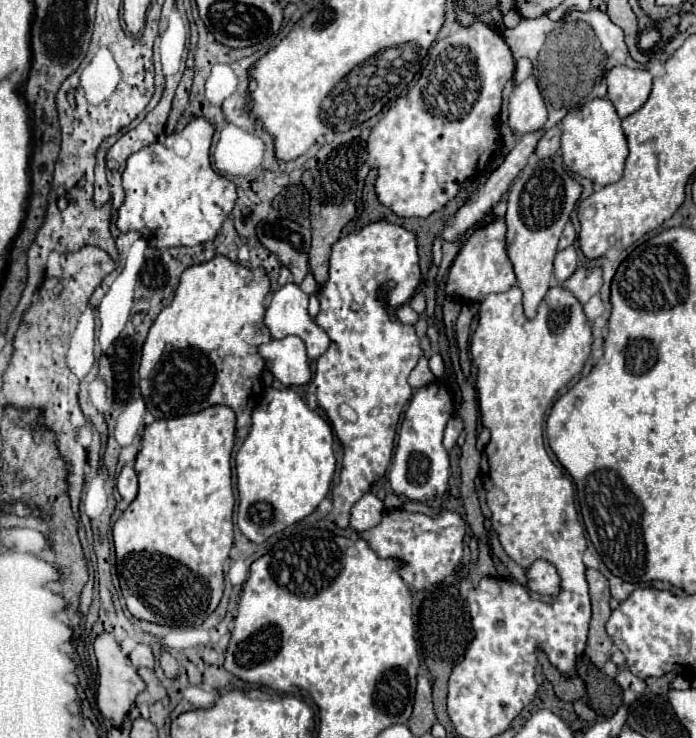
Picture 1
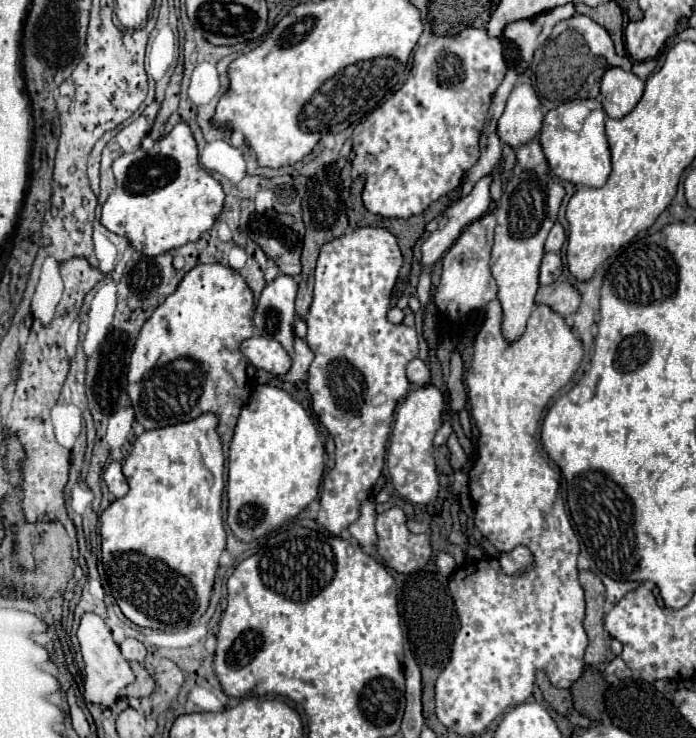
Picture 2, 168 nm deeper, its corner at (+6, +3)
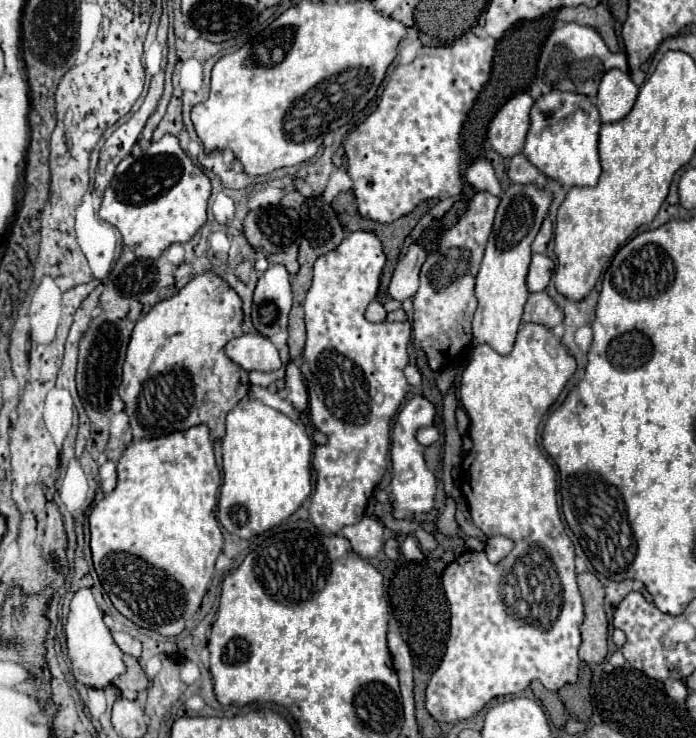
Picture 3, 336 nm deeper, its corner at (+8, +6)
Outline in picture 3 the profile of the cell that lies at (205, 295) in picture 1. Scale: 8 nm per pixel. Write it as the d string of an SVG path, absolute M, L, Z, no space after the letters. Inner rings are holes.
M213 272L195 276L175 296L171 296L169 300L161 300L135 322L127 346L127 358L123 364L123 380L119 386L119 396L125 404L133 438L161 438L199 424L205 424L209 428L211 440L223 438L225 416L245 394L245 388L241 386L241 368L231 362L223 350L231 338L243 334L241 322L243 310L237 292L231 290Z

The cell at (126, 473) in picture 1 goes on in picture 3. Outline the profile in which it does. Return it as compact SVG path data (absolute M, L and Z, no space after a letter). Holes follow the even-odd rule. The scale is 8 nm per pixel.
M107 460L101 468L99 468L99 478L101 478L101 488L105 494L113 492L115 484L117 484L117 470L115 470L115 462Z

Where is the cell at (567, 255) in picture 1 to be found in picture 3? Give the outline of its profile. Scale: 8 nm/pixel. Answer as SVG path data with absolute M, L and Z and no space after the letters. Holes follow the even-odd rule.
M533 254L531 264L529 264L529 274L527 274L527 288L529 292L541 292L549 284L551 272L553 272L553 262L545 254Z

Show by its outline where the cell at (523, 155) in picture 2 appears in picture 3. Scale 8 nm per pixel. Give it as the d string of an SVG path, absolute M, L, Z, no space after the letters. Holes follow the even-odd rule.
M517 154L509 162L507 176L513 184L535 184L535 180L539 176L539 170L523 154Z

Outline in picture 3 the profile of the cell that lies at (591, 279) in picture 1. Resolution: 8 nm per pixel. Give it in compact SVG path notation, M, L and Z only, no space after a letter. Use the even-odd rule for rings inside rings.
M543 290L537 294L529 294L525 312L523 312L523 322L535 322L535 324L543 324L547 328L555 328L557 324L563 322L563 312Z

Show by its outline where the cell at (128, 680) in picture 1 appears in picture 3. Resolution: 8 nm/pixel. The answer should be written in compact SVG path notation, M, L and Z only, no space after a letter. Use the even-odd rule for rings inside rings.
M89 588L77 590L69 604L65 638L67 638L67 656L71 660L71 670L73 670L73 676L77 678L77 682L91 686L91 688L105 688L117 676L121 676L125 672L123 652L113 642L113 636L103 622L103 612L97 606Z

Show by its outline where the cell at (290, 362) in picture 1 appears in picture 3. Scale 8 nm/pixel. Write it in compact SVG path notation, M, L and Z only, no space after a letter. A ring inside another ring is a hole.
M243 334L235 340L229 340L225 346L227 358L239 364L243 370L261 370L273 372L281 368L281 358L277 348L269 342L269 338L261 334Z

